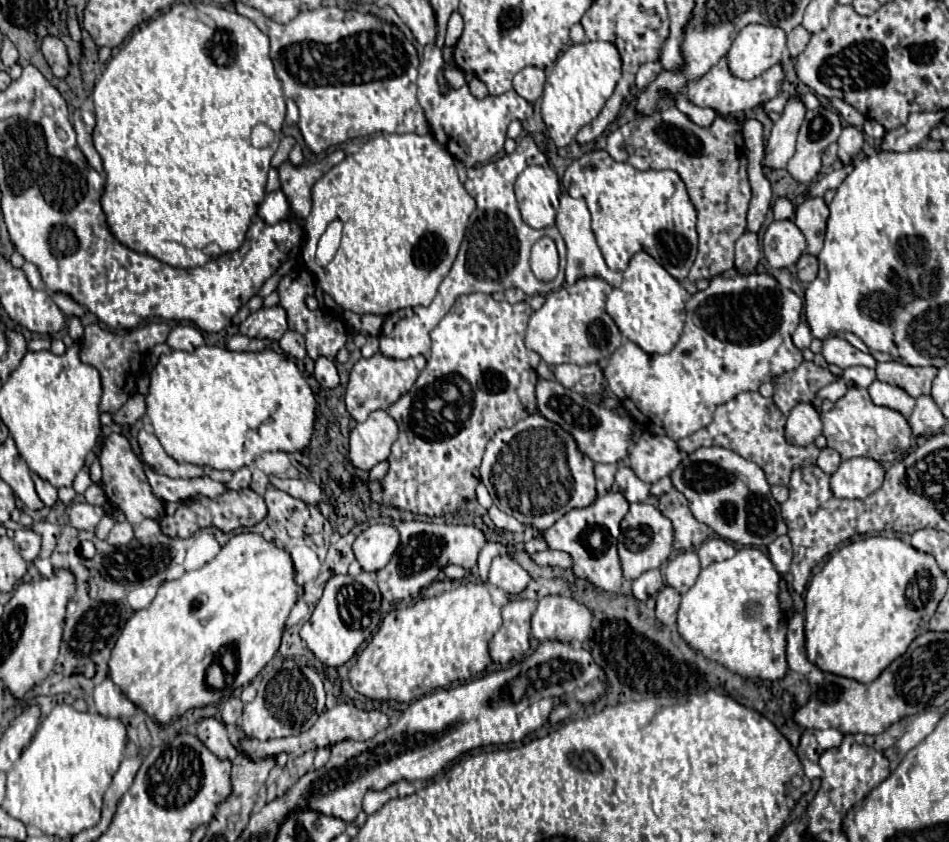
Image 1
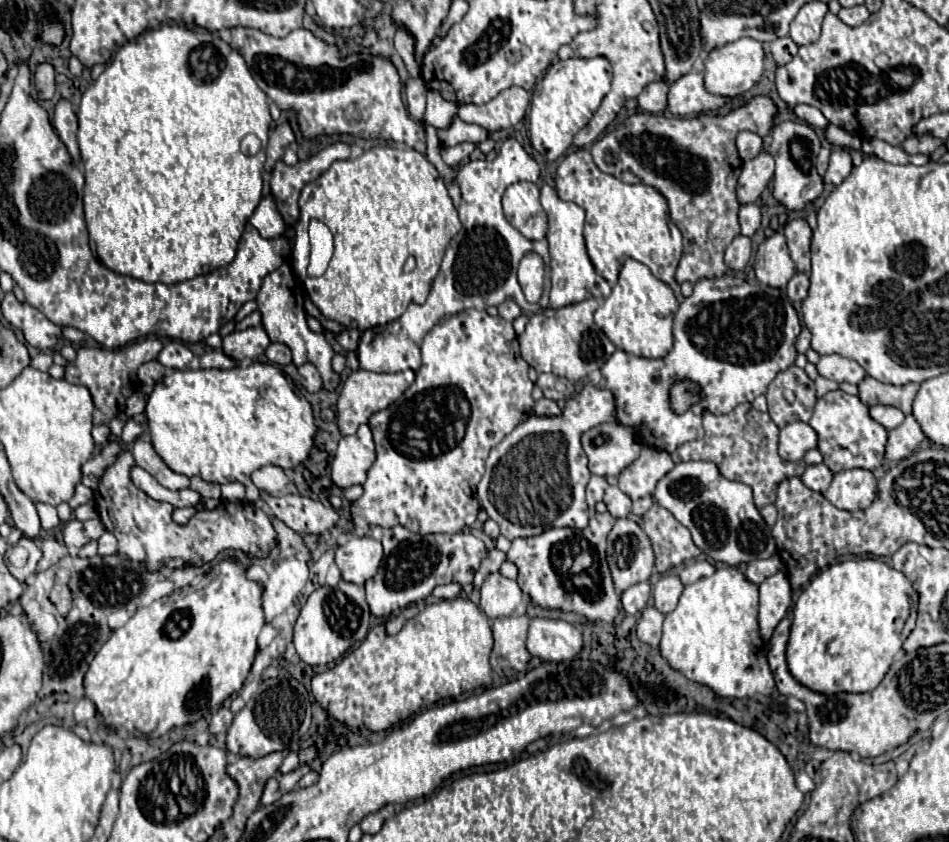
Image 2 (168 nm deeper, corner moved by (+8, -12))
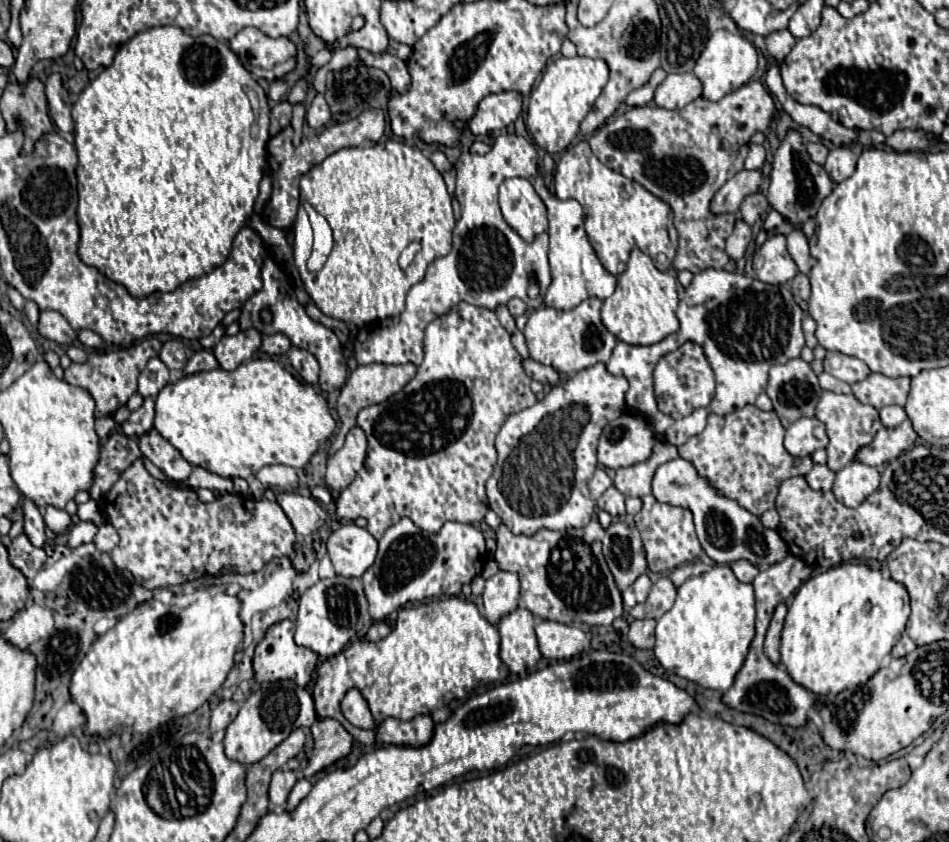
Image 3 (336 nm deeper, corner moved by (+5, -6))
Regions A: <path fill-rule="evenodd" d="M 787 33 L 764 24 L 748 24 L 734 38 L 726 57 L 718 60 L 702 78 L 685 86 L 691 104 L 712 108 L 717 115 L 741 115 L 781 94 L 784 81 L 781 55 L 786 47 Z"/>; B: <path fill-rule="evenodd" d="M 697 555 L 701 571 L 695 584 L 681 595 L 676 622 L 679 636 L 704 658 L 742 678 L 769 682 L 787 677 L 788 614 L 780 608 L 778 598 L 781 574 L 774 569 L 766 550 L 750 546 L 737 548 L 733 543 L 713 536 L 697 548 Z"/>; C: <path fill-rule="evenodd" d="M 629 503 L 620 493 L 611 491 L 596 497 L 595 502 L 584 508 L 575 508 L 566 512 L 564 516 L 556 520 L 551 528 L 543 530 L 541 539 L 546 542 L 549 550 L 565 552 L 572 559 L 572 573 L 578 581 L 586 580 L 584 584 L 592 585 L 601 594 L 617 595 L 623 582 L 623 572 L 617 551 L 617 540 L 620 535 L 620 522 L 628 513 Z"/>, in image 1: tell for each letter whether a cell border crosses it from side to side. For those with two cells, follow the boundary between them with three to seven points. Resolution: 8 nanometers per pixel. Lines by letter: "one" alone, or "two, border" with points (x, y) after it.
A: two, border (726, 57), (727, 67), (741, 79), (756, 77), (775, 63), (780, 63)
B: two, border (737, 548), (729, 558), (713, 561), (701, 569)
C: one

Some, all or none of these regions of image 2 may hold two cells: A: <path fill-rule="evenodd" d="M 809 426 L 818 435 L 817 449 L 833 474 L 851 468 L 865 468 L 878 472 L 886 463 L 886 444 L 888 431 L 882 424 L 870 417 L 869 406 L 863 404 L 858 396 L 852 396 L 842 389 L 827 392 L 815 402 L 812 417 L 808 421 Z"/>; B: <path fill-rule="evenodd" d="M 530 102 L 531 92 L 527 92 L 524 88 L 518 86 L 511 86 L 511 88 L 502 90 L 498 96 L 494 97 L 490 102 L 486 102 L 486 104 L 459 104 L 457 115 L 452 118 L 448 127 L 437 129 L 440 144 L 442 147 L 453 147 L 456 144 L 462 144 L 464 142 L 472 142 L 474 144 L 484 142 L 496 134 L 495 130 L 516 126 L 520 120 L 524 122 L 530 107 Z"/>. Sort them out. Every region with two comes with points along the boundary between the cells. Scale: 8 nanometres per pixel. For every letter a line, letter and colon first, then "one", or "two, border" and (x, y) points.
A: one
B: two, border (457, 116), (466, 122), (482, 125), (493, 134)

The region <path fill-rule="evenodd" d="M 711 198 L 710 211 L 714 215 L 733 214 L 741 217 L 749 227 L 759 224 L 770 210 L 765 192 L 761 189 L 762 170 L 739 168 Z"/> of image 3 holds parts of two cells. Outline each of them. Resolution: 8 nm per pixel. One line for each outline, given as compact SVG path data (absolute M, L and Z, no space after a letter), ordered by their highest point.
M739 168L733 172L732 177L728 178L724 186L717 190L711 198L710 211L714 215L733 214L738 215L741 203L746 196L753 194L761 189L762 170L748 170Z
M760 190L746 196L743 203L741 203L737 216L741 217L751 227L759 224L769 210L770 207L765 192Z

